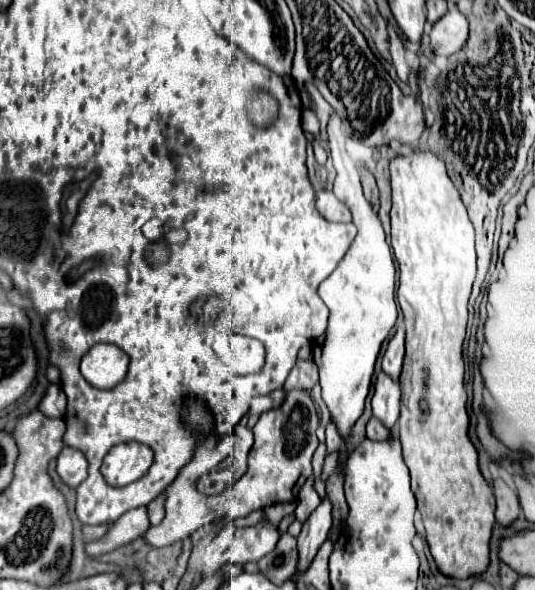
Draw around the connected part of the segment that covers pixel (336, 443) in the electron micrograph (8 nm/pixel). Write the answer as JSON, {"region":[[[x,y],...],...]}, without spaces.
{"region":[[[331,419],[329,423],[327,423],[327,453],[331,453],[331,451],[335,451],[335,449],[339,449],[339,447],[343,447],[343,439],[341,439],[341,435],[339,435],[339,429],[337,429],[337,425],[335,425],[335,421]]]}

